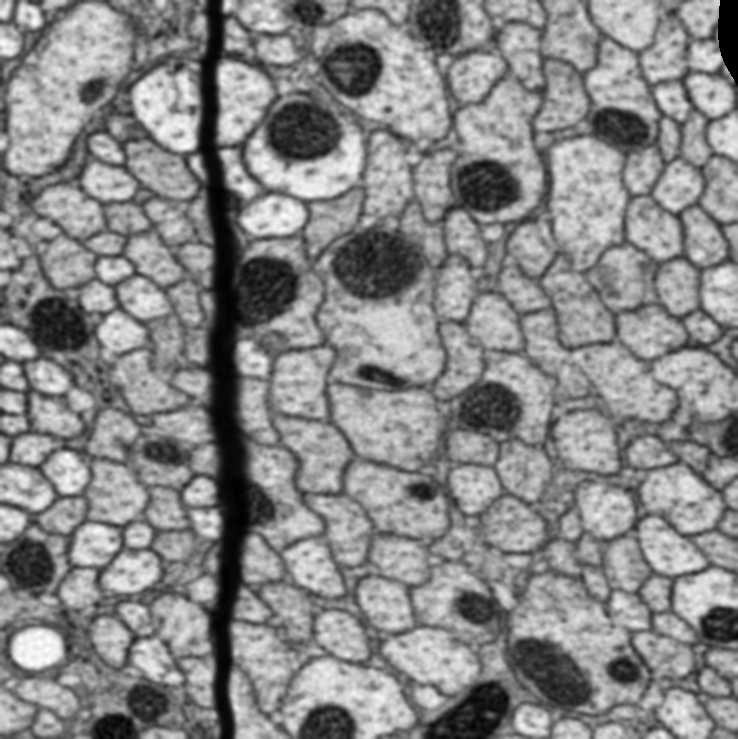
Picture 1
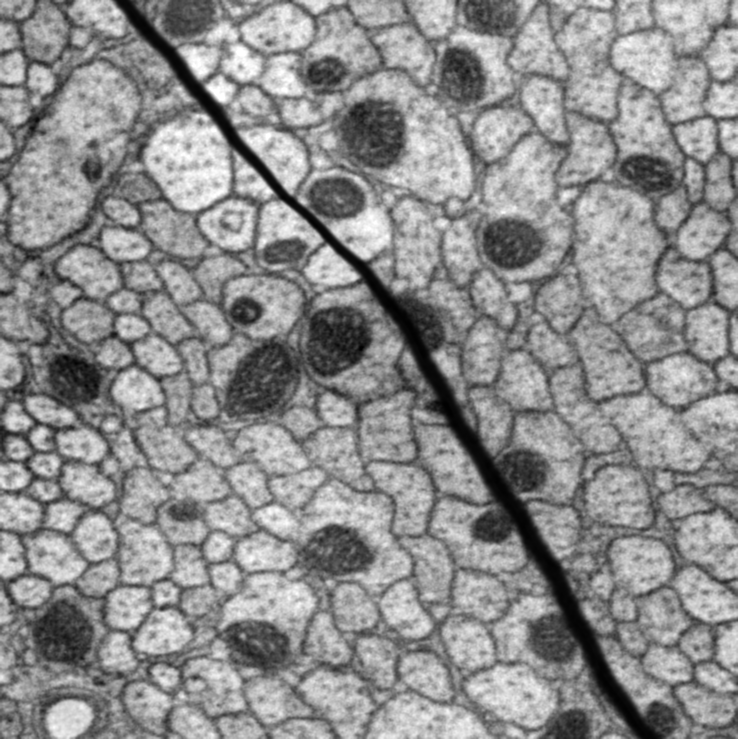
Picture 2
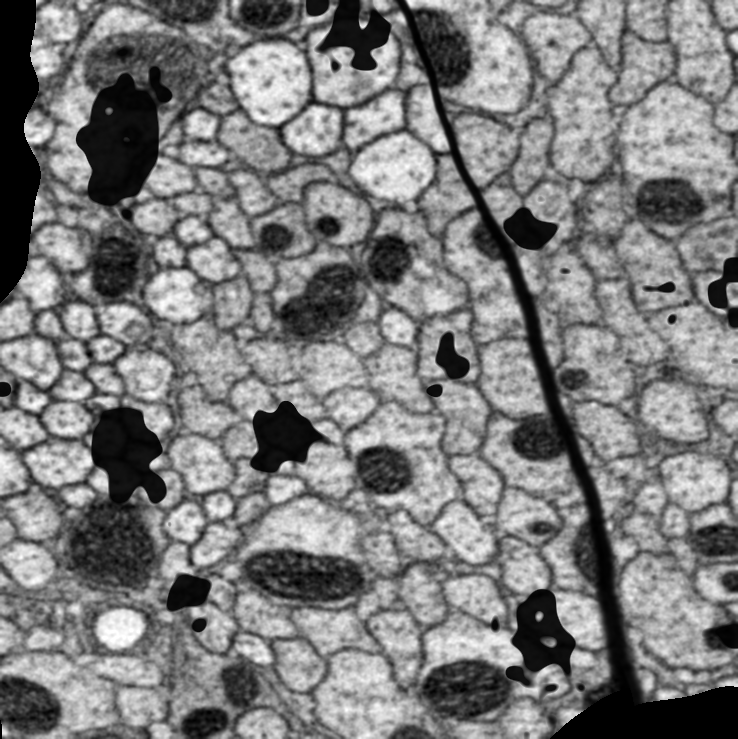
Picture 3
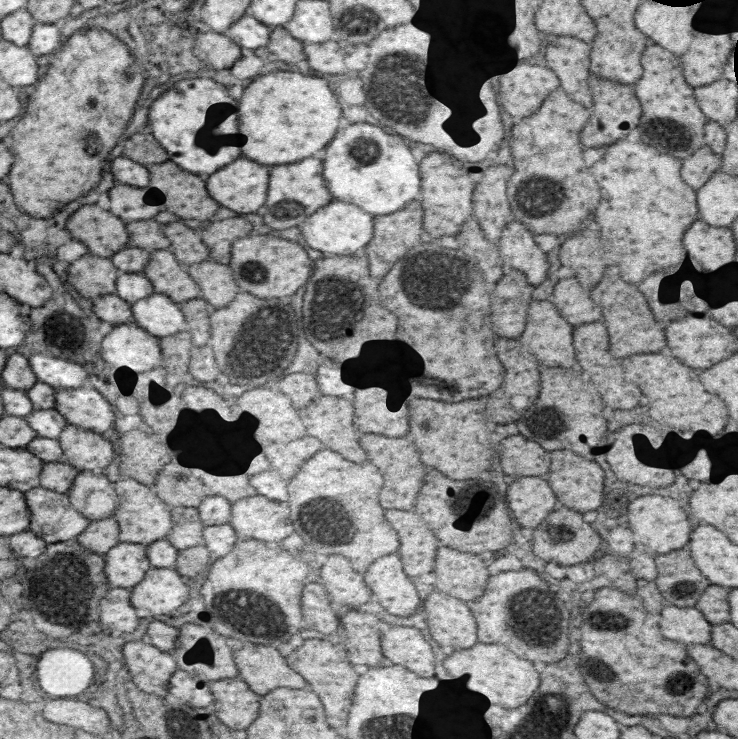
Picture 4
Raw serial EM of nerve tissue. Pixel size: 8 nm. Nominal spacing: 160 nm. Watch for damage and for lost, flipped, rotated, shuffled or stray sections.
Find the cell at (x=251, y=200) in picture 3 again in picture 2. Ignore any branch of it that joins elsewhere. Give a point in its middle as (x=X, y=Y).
(x=181, y=282)

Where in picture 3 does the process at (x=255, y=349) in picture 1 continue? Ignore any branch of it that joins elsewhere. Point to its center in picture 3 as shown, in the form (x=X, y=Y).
(x=397, y=327)

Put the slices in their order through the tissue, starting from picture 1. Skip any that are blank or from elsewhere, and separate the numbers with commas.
1, 2, 4, 3

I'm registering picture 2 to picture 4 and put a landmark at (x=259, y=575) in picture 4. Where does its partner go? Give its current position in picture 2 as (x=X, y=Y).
(x=272, y=608)

